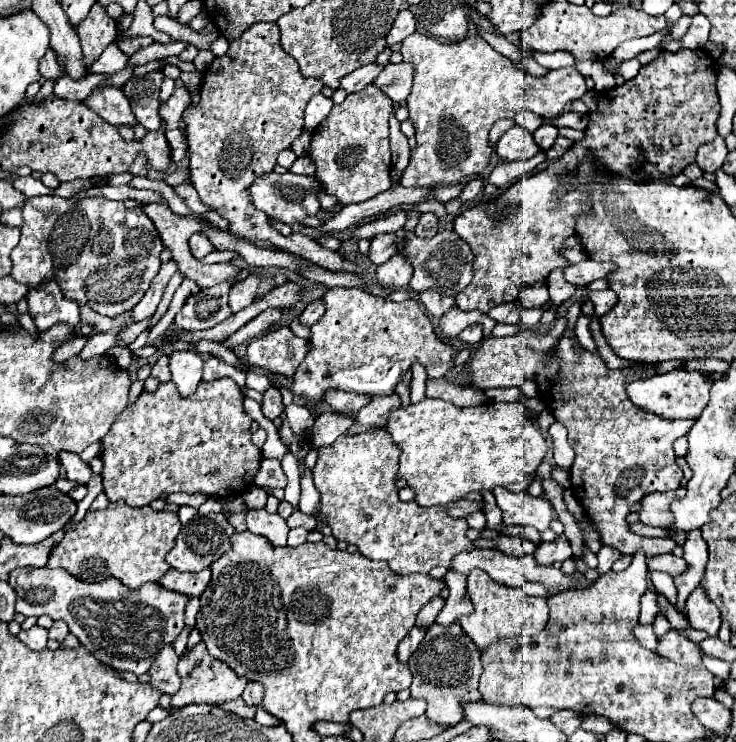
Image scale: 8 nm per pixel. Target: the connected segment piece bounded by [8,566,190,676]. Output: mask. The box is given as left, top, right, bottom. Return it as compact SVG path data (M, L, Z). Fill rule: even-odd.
M16 568L10 572L8 584L16 590L16 612L24 616L42 616L48 614L52 620L64 620L70 628L72 634L78 636L80 644L92 652L102 664L114 668L114 670L128 670L134 672L136 676L144 674L150 670L152 660L158 656L160 648L170 646L176 636L184 628L184 608L188 604L188 596L170 592L162 588L160 584L144 584L138 590L130 590L116 578L108 578L104 582L88 584L78 580L76 576L70 576L70 572L64 572L64 568Z

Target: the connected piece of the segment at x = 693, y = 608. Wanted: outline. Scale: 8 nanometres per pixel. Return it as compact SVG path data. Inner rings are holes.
M696 588L686 600L686 616L692 628L704 630L708 636L718 636L720 630L720 612L708 600L704 588Z

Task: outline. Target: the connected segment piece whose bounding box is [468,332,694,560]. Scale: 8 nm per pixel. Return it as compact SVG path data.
M524 332L506 336L506 338L488 338L480 344L480 348L474 352L472 362L470 362L470 382L478 390L488 390L488 388L508 388L508 386L522 386L526 378L534 380L540 388L540 398L546 402L548 408L554 410L554 416L558 422L562 422L568 430L568 444L574 448L576 458L570 468L570 482L572 482L572 492L582 504L584 512L588 512L588 518L594 522L602 546L618 550L622 556L634 556L636 552L644 552L646 560L652 556L660 556L666 552L672 552L676 546L674 540L670 538L644 538L638 536L630 530L628 524L628 514L632 512L630 508L642 500L642 496L648 496L656 490L676 490L680 488L682 482L682 470L676 464L676 454L672 450L672 442L680 436L686 436L688 430L692 428L694 422L666 422L664 418L644 412L642 408L636 408L628 396L626 396L626 384L638 378L652 376L654 372L646 372L642 368L622 368L622 370L608 370L604 360L598 354L574 354L572 352L572 342L566 334L560 336L558 342L558 360L542 358L534 354L526 344L524 344Z

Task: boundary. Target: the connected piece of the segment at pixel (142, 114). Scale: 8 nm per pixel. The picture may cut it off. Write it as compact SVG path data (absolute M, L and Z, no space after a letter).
M162 70L148 72L144 76L132 76L128 84L124 84L124 94L128 96L132 104L132 112L136 120L146 128L146 130L156 130L160 126L160 102L158 102L158 92L160 84L164 80Z

